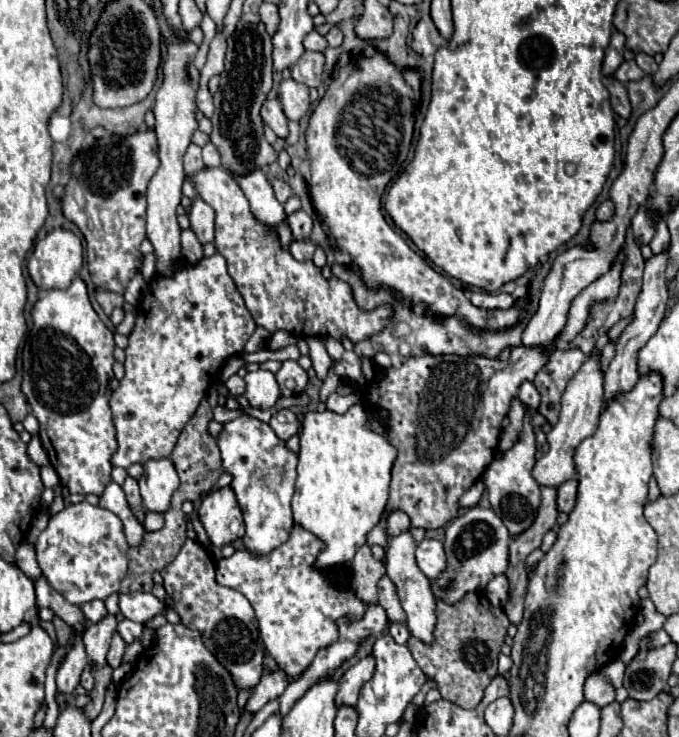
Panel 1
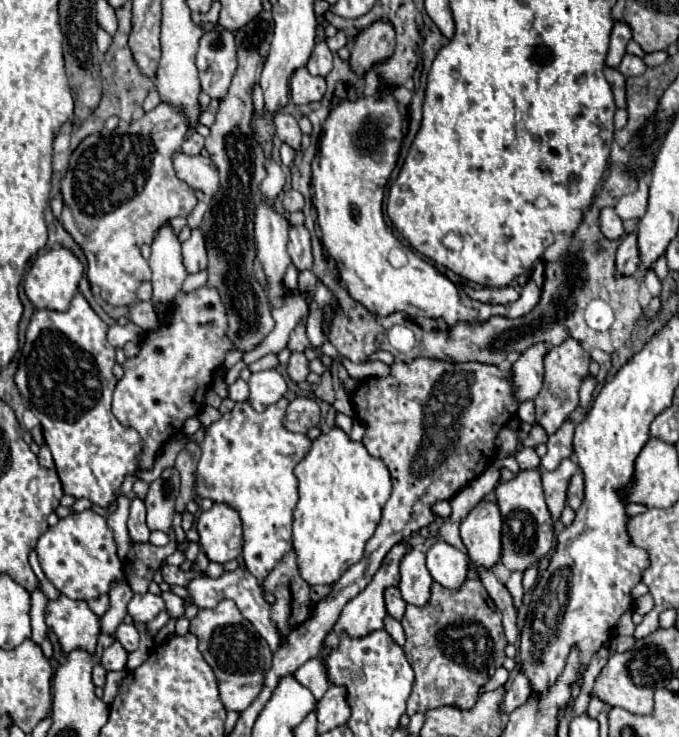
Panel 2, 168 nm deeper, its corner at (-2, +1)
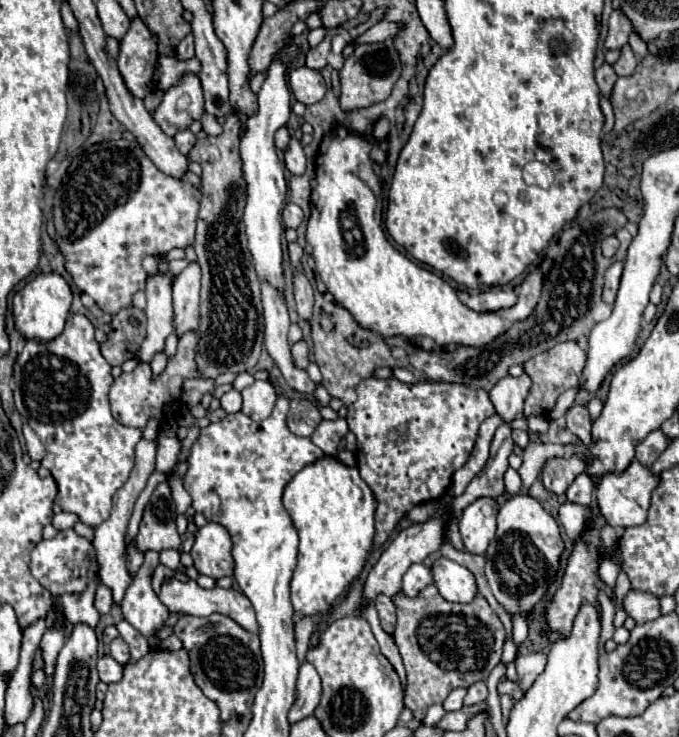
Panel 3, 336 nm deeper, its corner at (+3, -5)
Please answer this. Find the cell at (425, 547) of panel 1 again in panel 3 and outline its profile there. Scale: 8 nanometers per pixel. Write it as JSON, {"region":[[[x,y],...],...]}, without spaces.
{"region":[[[437,558],[431,572],[439,594],[449,602],[471,602],[477,594],[475,576],[465,566],[449,558]]]}

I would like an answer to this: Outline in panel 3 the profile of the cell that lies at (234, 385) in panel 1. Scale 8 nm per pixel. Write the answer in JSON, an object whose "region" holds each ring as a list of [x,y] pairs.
{"region":[[[229,390],[221,396],[221,408],[227,412],[227,414],[233,414],[233,412],[239,412],[241,410],[241,404],[243,404],[243,398],[241,398],[241,392],[239,390]]]}

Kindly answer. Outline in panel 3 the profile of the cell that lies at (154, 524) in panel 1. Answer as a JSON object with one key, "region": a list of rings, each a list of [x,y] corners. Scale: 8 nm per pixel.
{"region":[[[147,550],[141,570],[135,574],[133,584],[129,586],[121,602],[125,620],[147,638],[153,632],[161,630],[163,622],[169,616],[169,610],[161,604],[161,600],[155,596],[151,588],[151,574],[157,568],[157,564],[159,564],[159,552]]]}

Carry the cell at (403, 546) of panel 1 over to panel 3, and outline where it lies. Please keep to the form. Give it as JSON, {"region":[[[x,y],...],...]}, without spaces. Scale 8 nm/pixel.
{"region":[[[411,564],[403,576],[403,594],[409,598],[415,598],[431,582],[433,582],[433,578],[431,578],[431,570],[427,566]]]}

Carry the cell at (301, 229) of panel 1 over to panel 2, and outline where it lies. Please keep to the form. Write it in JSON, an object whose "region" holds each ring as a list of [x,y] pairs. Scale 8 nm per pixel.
{"region":[[[292,226],[288,238],[288,254],[298,272],[312,268],[312,250],[310,250],[310,234],[306,226]]]}

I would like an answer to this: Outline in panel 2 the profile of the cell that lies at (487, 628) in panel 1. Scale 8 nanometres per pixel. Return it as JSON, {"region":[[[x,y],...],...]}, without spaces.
{"region":[[[468,578],[456,592],[434,582],[426,606],[406,606],[402,628],[406,632],[404,654],[416,674],[408,698],[408,716],[450,704],[456,704],[460,710],[474,708],[478,688],[506,660],[502,614],[478,578]]]}

